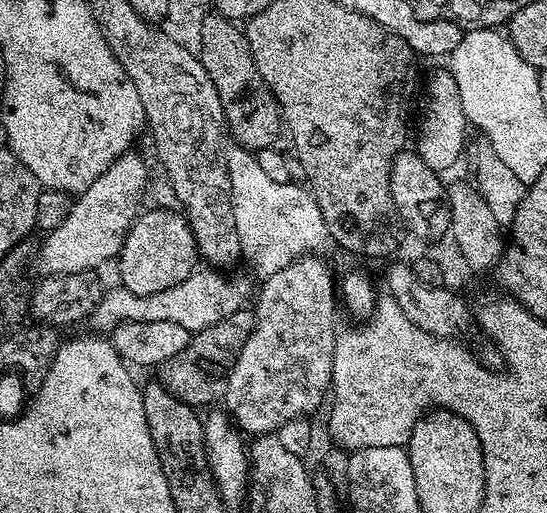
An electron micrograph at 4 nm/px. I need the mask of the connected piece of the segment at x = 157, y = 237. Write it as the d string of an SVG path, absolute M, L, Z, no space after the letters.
M149 210L146 214L144 211L133 219L115 262L121 273L120 285L127 292L135 292L135 296L151 296L151 292L175 288L175 284L187 280L187 276L198 269L197 241L189 227L189 219L184 213L174 210Z

